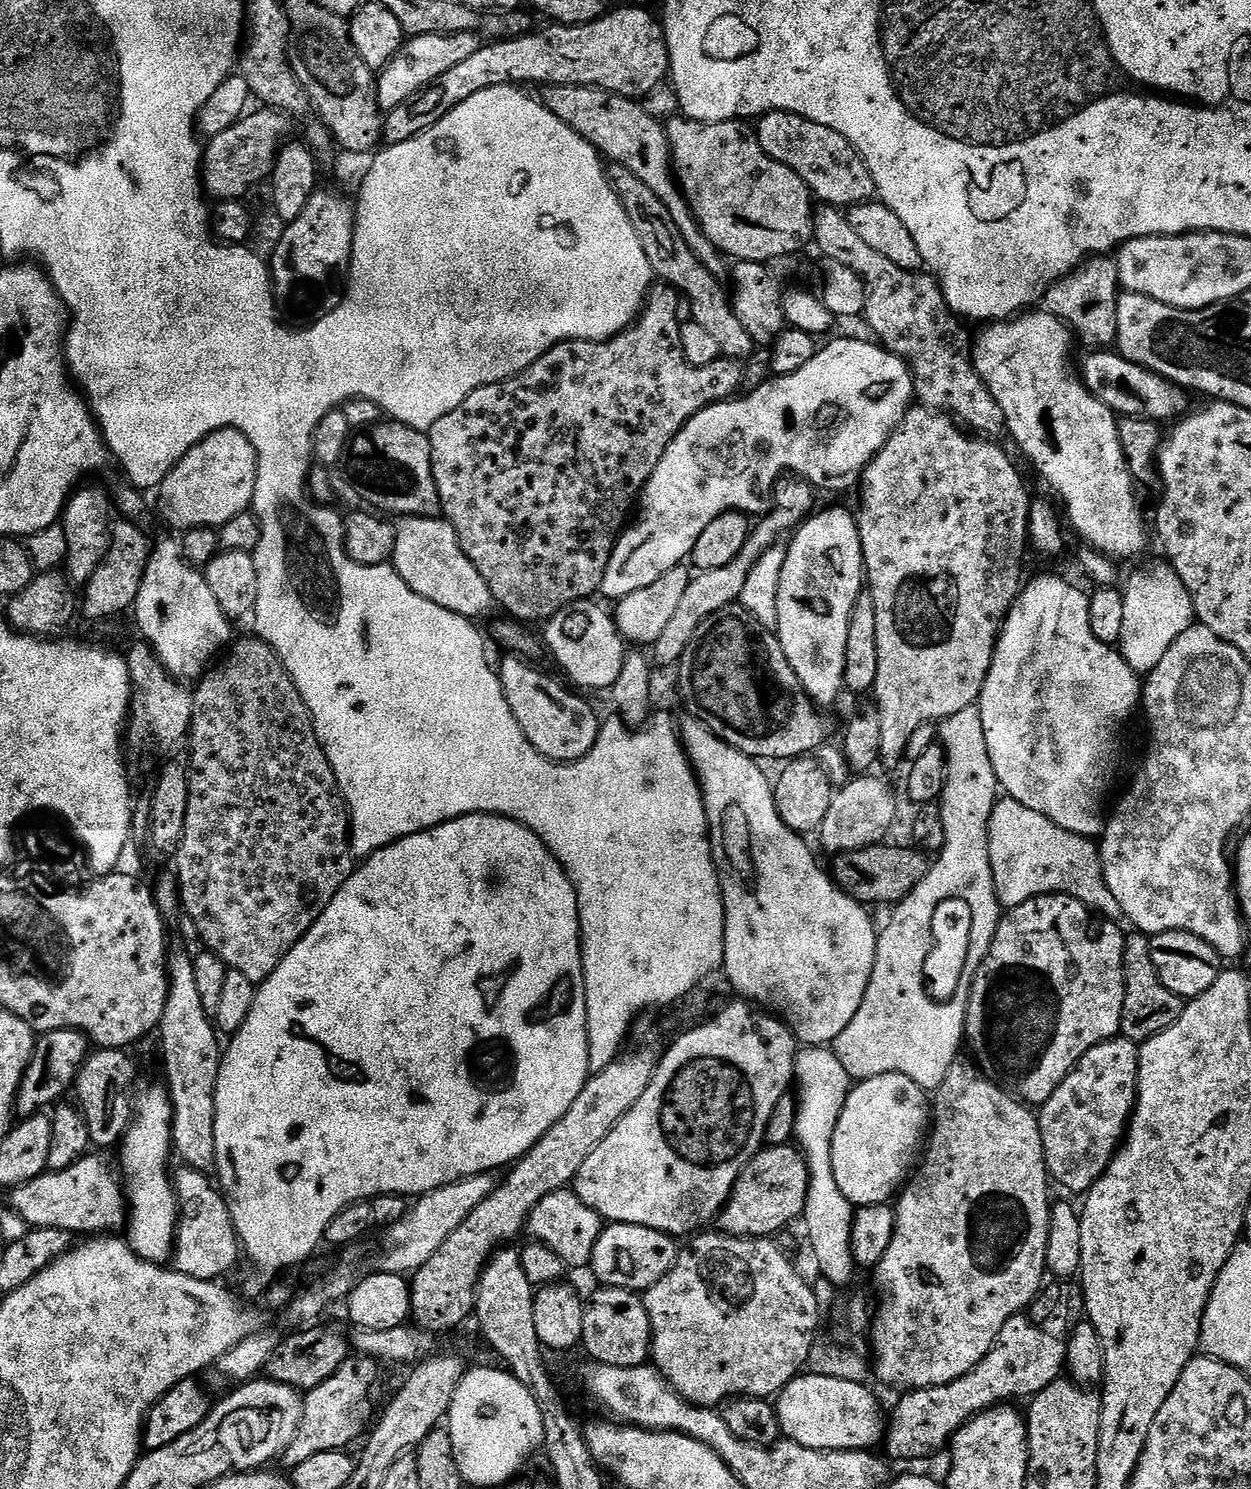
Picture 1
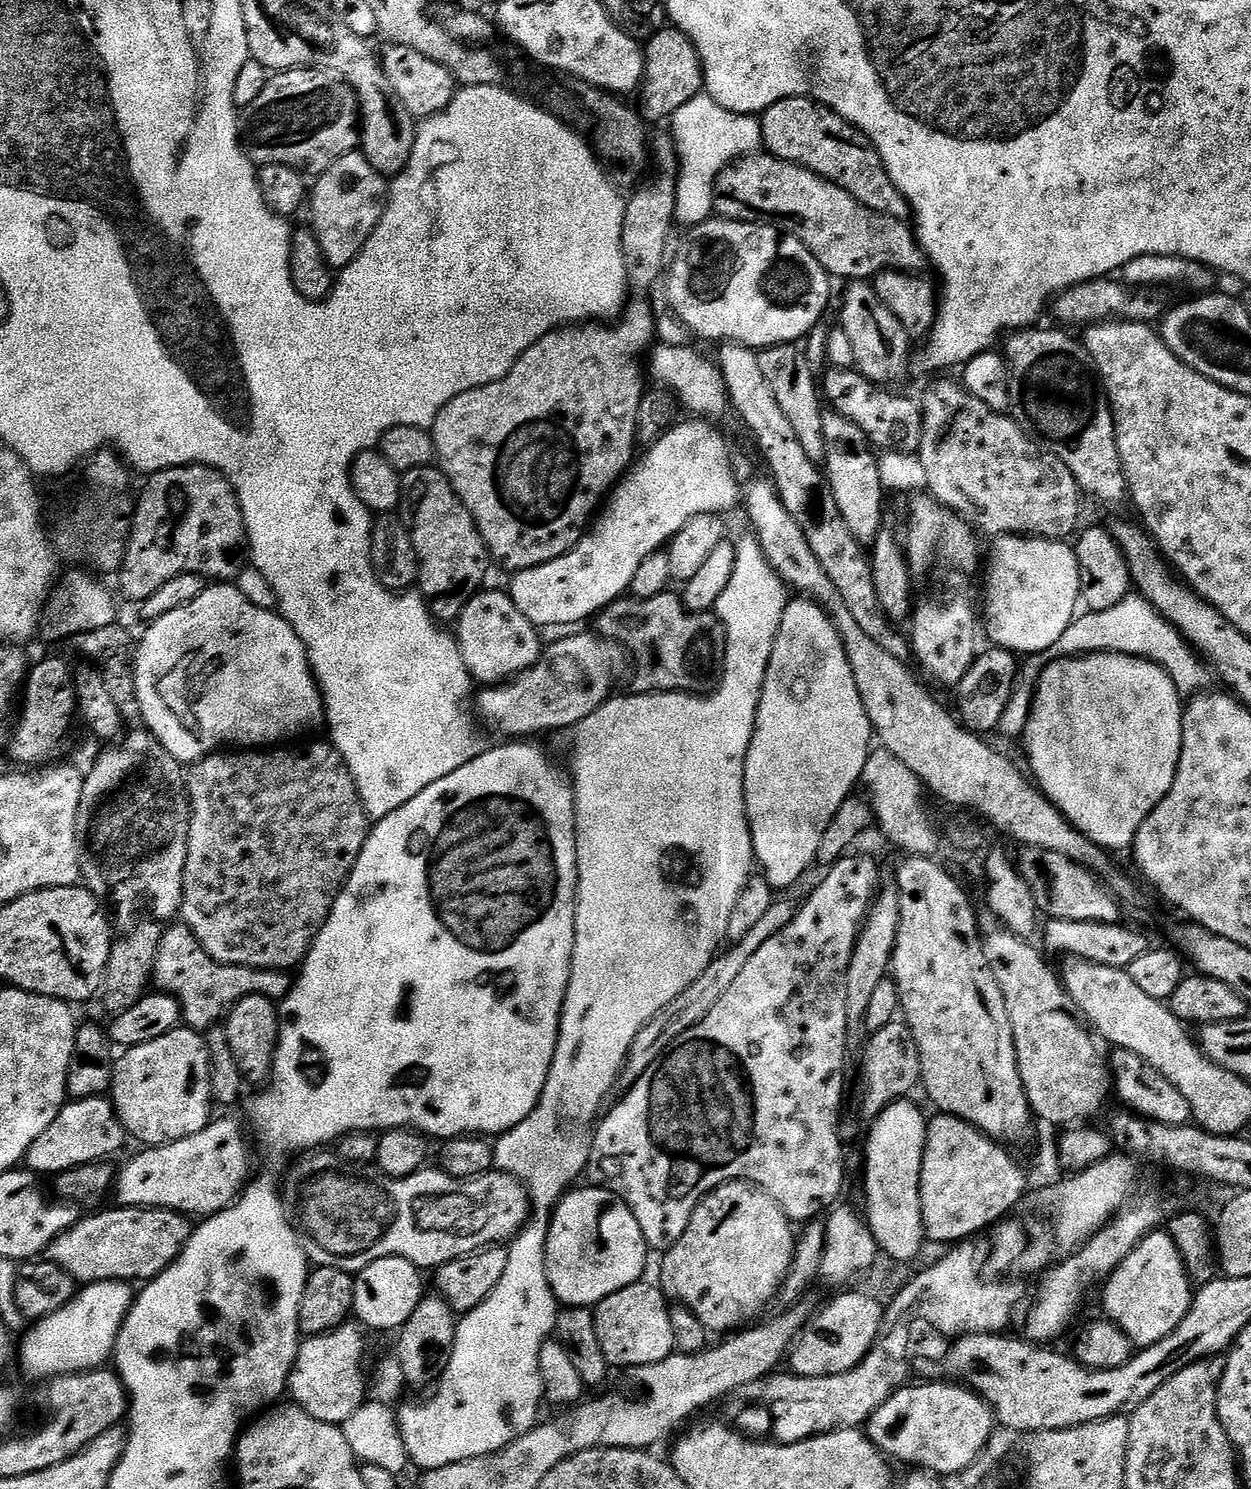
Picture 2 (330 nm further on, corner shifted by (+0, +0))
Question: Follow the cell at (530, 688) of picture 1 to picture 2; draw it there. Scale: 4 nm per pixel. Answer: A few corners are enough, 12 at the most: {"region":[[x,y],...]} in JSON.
{"region":[[481,590],[454,624],[480,686],[533,668],[541,633],[507,591]]}

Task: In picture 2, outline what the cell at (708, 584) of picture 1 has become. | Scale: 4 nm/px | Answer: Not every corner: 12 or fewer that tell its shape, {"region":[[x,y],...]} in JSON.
{"region":[[591,635],[474,700],[504,738],[575,729],[610,699],[626,653]]}

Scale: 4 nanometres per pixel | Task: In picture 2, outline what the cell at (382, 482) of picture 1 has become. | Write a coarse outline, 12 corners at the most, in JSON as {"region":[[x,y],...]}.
{"region":[[436,466],[401,475],[420,595],[459,620],[488,548]]}

